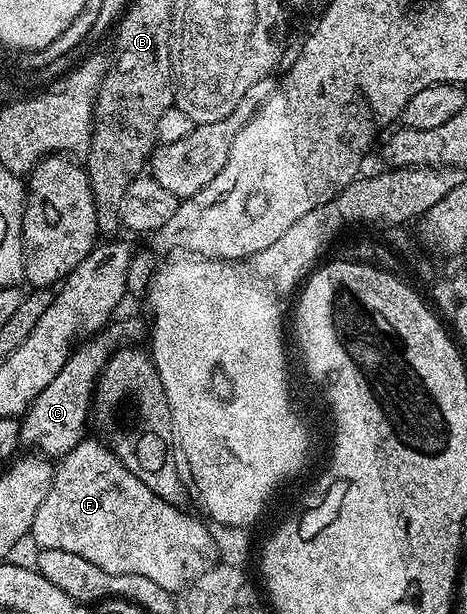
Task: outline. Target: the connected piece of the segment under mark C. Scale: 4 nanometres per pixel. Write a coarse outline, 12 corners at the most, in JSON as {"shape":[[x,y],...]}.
{"shape":[[114,321],[70,353],[20,419],[22,447],[60,459],[87,436],[114,350],[146,337]]}

